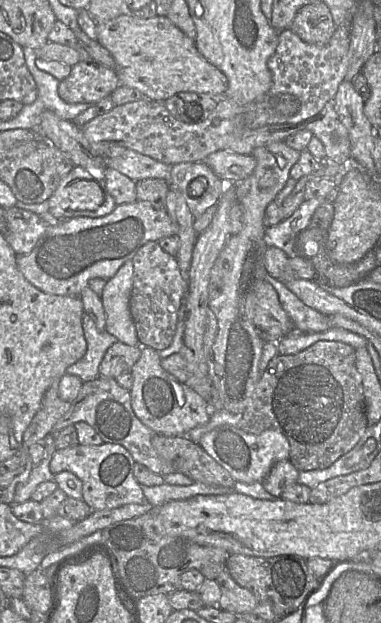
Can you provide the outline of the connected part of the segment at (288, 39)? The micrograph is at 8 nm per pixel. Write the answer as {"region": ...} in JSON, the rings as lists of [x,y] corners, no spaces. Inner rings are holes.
{"region":[[[352,21],[343,22],[323,46],[304,42],[290,28],[278,31],[278,45],[267,62],[272,76],[269,91],[248,105],[238,105],[220,97],[213,112],[201,123],[179,121],[166,109],[165,102],[142,98],[114,106],[83,125],[81,130],[92,152],[99,156],[104,157],[109,147],[119,145],[170,166],[203,162],[211,153],[226,149],[246,131],[267,125],[297,124],[317,115],[334,98],[340,83],[345,80],[351,28]]]}

